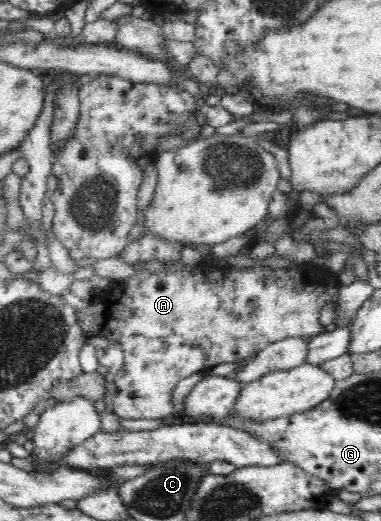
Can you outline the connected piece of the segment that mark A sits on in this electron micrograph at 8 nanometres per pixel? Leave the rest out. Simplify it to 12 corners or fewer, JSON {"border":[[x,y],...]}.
{"border":[[313,263],[137,271],[77,311],[125,356],[108,400],[160,419],[181,379],[316,336]]}

